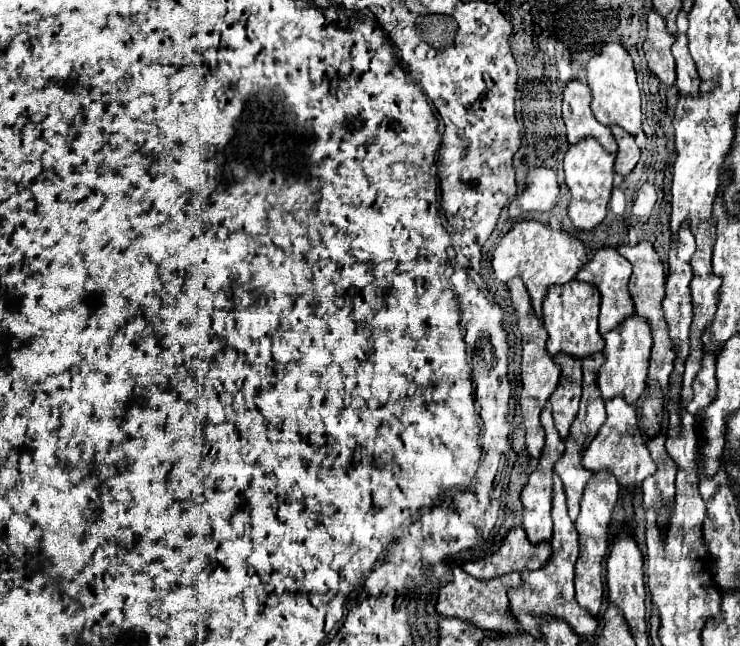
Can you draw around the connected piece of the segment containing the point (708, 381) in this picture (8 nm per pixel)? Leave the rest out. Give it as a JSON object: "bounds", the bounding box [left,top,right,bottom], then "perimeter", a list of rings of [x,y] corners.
{"bounds":[686,352,716,414],"perimeter":[[[708,352],[704,354],[702,368],[694,378],[692,388],[694,388],[694,396],[688,402],[686,410],[690,414],[696,414],[698,410],[706,408],[712,402],[712,398],[716,398],[716,356],[714,354],[708,354]]]}

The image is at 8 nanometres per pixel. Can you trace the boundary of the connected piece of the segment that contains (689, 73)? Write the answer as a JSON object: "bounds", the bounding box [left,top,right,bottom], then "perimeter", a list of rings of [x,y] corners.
{"bounds":[672,10,700,96],"perimeter":[[[680,10],[680,14],[678,14],[678,32],[676,32],[678,40],[672,46],[672,54],[676,58],[676,74],[678,74],[676,88],[680,90],[682,96],[684,94],[696,94],[698,92],[698,84],[700,84],[694,60],[692,60],[692,56],[688,52],[686,30],[688,30],[688,18],[686,18],[686,12]]]}

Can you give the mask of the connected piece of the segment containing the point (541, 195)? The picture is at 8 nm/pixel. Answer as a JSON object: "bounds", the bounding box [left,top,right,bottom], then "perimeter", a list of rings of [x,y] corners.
{"bounds":[510,166,558,218],"perimeter":[[[544,166],[530,168],[526,178],[526,190],[510,204],[510,218],[524,218],[530,212],[550,212],[556,202],[558,202],[556,172]]]}

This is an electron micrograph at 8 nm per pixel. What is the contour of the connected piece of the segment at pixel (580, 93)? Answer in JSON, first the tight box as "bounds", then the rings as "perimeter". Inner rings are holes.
{"bounds":[562,80,616,152],"perimeter":[[[572,80],[564,88],[562,116],[568,128],[568,142],[576,144],[580,138],[596,138],[608,152],[616,152],[616,140],[608,126],[600,124],[590,110],[590,88],[582,80]]]}

